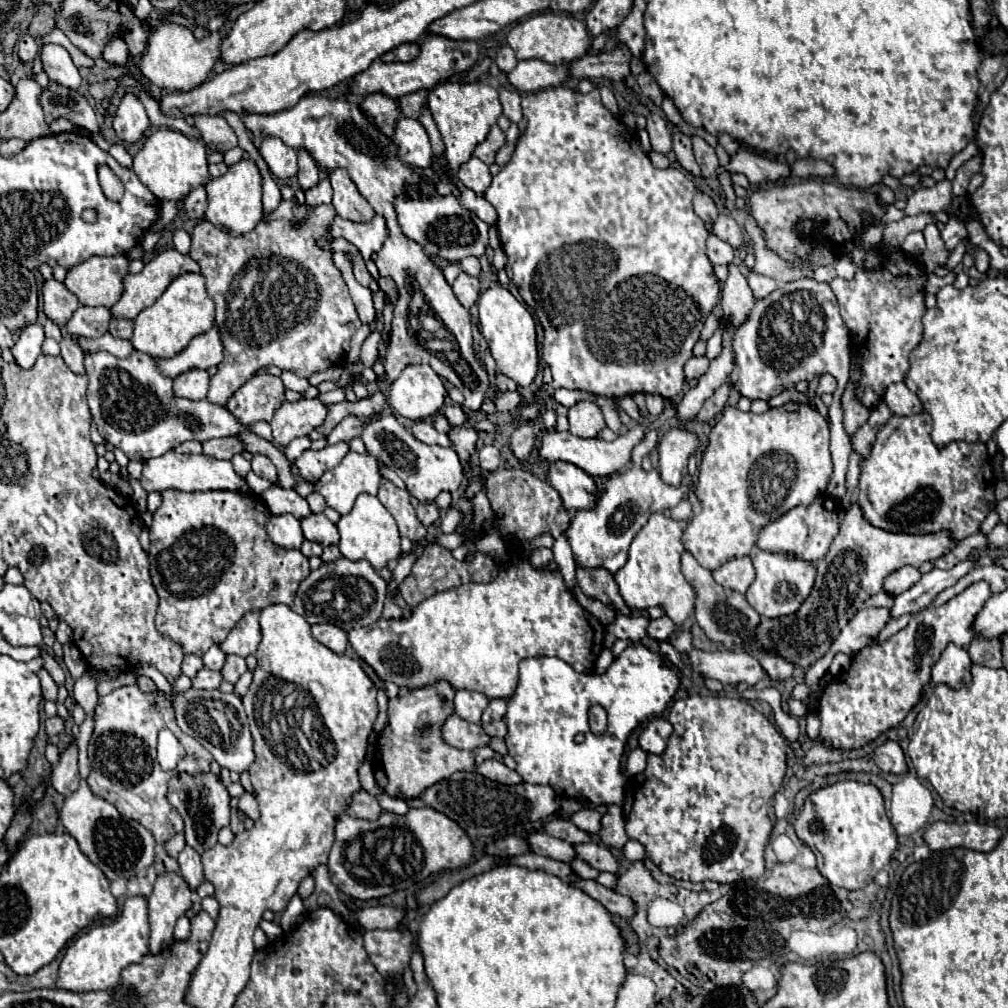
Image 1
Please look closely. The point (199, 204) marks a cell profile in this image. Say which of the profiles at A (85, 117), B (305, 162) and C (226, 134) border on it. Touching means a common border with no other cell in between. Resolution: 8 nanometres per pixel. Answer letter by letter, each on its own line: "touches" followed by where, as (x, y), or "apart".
A: apart
B: apart
C: apart

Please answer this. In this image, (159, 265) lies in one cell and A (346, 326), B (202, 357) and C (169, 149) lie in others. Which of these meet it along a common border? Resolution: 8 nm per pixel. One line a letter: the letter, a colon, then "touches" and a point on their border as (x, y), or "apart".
A: touches (195, 261)
B: apart
C: apart

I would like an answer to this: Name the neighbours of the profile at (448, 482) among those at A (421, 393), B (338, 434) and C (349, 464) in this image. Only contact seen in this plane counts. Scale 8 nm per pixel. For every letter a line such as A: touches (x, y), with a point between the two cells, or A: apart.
A: touches (399, 416)
B: touches (362, 427)
C: touches (373, 455)

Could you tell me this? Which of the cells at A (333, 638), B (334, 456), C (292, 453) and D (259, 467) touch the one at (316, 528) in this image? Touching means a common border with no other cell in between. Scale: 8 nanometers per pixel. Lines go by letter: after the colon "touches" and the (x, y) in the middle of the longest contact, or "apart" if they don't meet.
A: apart
B: apart
C: apart
D: apart

